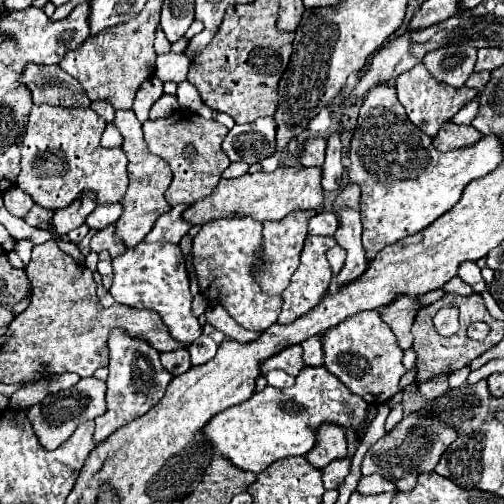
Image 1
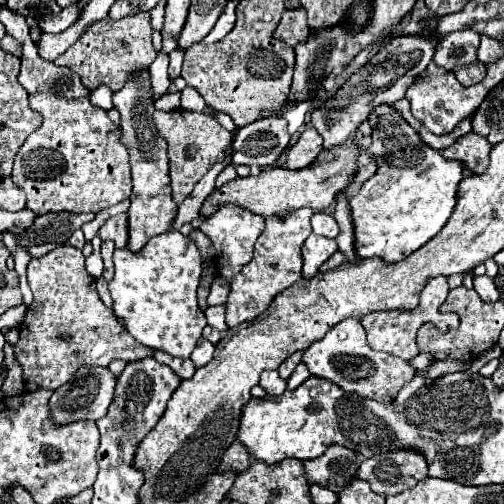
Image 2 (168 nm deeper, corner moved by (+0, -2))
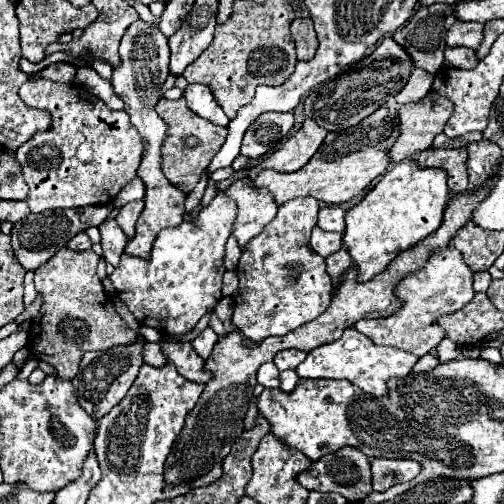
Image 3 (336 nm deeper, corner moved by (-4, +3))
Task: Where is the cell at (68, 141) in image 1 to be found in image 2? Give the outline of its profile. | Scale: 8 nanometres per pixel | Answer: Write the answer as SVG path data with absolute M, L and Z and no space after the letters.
M34 93L28 99L30 99L30 107L42 113L42 125L34 133L30 133L24 145L20 147L14 159L12 181L20 189L24 189L28 199L26 207L30 207L30 211L34 211L36 215L44 215L50 211L96 215L130 197L132 179L130 179L128 151L120 143L120 133L114 131L114 125L108 119L106 111L94 107L86 97L76 101L66 101L52 93Z

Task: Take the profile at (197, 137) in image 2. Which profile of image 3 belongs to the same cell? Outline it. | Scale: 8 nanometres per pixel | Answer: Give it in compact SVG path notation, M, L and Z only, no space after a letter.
M160 98L160 102L156 104L156 112L168 124L166 140L162 142L162 172L172 184L186 186L188 190L192 190L198 184L204 168L210 164L210 160L216 156L216 152L222 148L228 130L222 126L214 126L208 120L196 116L186 106L184 98L178 98L178 100Z

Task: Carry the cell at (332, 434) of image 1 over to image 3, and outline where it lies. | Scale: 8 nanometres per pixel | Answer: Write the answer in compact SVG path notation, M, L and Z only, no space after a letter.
M346 446L346 448L340 448L334 454L328 454L324 458L316 460L310 470L306 470L306 472L302 472L298 476L298 482L304 484L304 488L308 488L308 490L316 490L316 492L338 492L348 502L360 502L360 500L364 500L372 492L370 458L366 454L362 454L360 450L356 450L352 446Z

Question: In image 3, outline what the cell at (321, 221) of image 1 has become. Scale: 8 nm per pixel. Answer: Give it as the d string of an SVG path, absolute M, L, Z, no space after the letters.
M322 206L318 212L318 226L330 232L344 232L344 210L340 206Z

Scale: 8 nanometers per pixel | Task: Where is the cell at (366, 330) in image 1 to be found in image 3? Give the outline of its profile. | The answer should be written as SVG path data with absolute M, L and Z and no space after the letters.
M346 328L342 338L324 346L318 346L308 352L306 360L296 366L296 374L300 378L334 378L334 380L348 380L366 394L384 396L388 392L386 382L390 378L406 378L418 358L398 348L390 346L376 346L368 336L356 332L354 328Z

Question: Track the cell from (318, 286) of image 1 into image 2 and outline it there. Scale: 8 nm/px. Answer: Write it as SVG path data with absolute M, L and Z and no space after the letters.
M310 235L304 245L302 245L302 257L304 257L304 265L302 265L302 279L310 279L318 273L320 265L334 253L338 251L338 245L334 239L326 239L320 235Z

